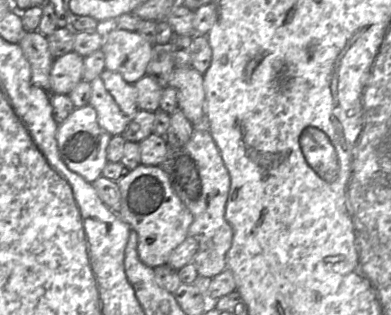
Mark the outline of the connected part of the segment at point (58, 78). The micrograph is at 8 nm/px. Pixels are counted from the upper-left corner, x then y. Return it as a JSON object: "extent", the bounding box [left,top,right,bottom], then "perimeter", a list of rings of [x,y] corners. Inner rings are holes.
{"extent":[50,51,84,95],"perimeter":[[[72,51],[55,58],[50,71],[50,92],[68,95],[82,80],[84,57]]]}

